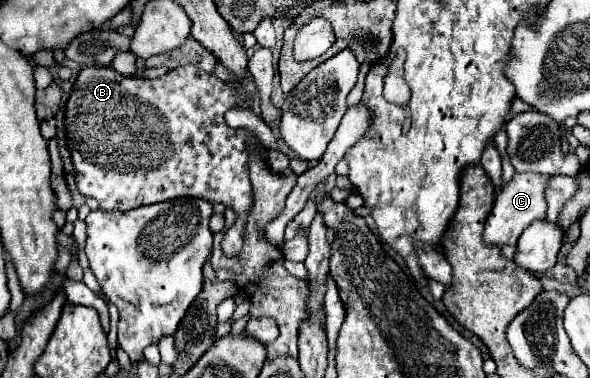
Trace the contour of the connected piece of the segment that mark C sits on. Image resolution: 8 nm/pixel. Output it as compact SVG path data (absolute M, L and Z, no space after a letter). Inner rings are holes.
M515 173L509 183L501 185L501 191L495 197L495 205L485 221L483 241L489 247L503 247L503 245L517 245L519 235L537 219L545 219L547 215L547 203L543 197L543 191L547 187L549 175L539 173Z

